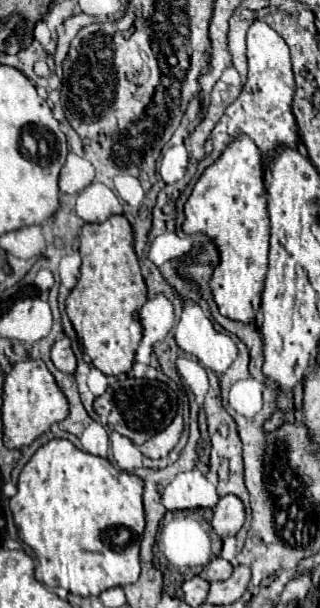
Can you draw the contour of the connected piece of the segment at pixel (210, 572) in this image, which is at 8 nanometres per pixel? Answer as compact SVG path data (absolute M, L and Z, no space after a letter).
M214 557L204 569L202 569L202 573L200 573L200 577L202 579L206 579L206 581L222 581L222 579L228 579L230 575L232 575L232 565L226 561L226 559L222 559L222 557Z

